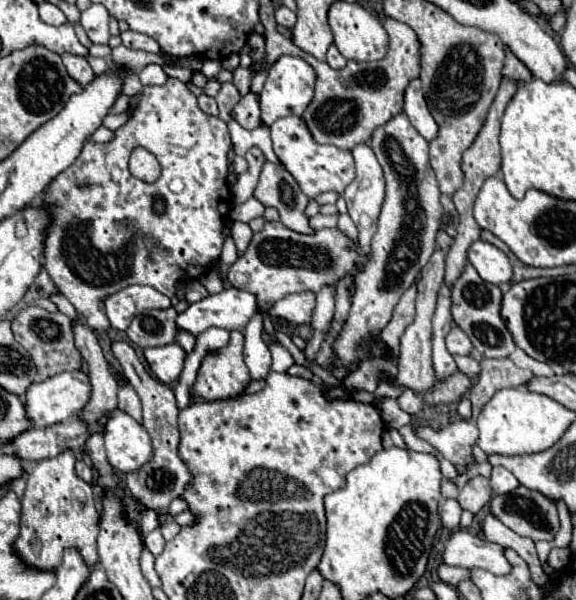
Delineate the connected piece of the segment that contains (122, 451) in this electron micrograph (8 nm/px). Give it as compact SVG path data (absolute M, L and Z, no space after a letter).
M111 410L105 424L105 450L109 464L117 472L133 472L149 456L153 456L153 448L149 444L149 434L141 424L137 424L127 412Z

